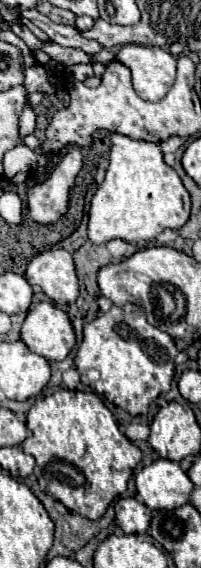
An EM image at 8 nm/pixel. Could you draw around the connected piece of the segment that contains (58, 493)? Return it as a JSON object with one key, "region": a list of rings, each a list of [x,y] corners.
{"region":[[[60,388],[38,398],[26,416],[26,426],[32,436],[22,442],[22,450],[36,460],[34,476],[42,492],[90,520],[98,520],[110,502],[126,492],[128,478],[142,460],[140,448],[118,430],[112,412],[94,392]]]}

